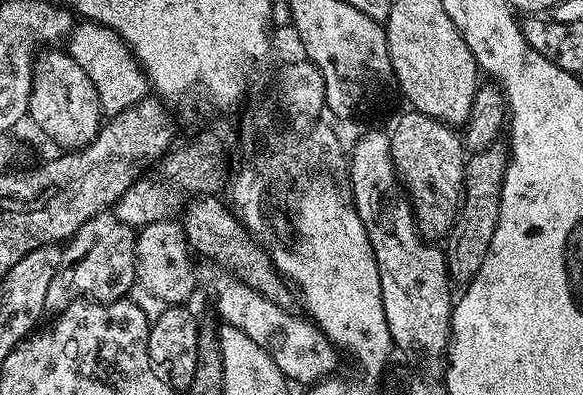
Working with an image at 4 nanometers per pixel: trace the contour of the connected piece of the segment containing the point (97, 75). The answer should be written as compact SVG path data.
M81 20L74 25L67 39L67 52L91 76L95 92L99 92L102 111L112 116L131 108L150 93L151 87L144 70L137 59L129 53L125 41L111 28L100 26L97 22Z

